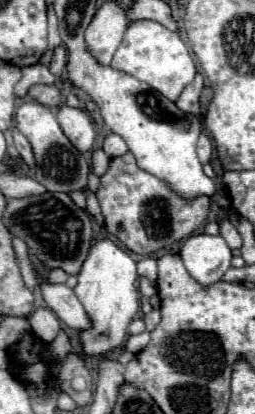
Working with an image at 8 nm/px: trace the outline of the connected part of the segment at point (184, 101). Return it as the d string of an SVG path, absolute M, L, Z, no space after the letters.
M197 75L195 81L183 89L181 97L175 101L179 109L185 109L185 113L193 113L193 115L199 115L199 95L201 95L201 89L203 89L203 77Z

